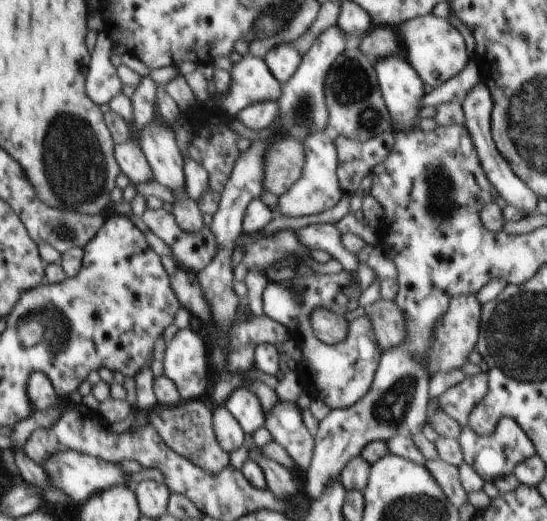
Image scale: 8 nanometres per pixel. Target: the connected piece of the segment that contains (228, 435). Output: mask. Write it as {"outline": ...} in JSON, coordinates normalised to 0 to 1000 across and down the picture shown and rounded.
{"outline":[[[413,779],[399,781],[388,789],[388,812],[395,843],[410,866],[419,871],[433,864],[448,848],[448,829],[433,804]]]}

